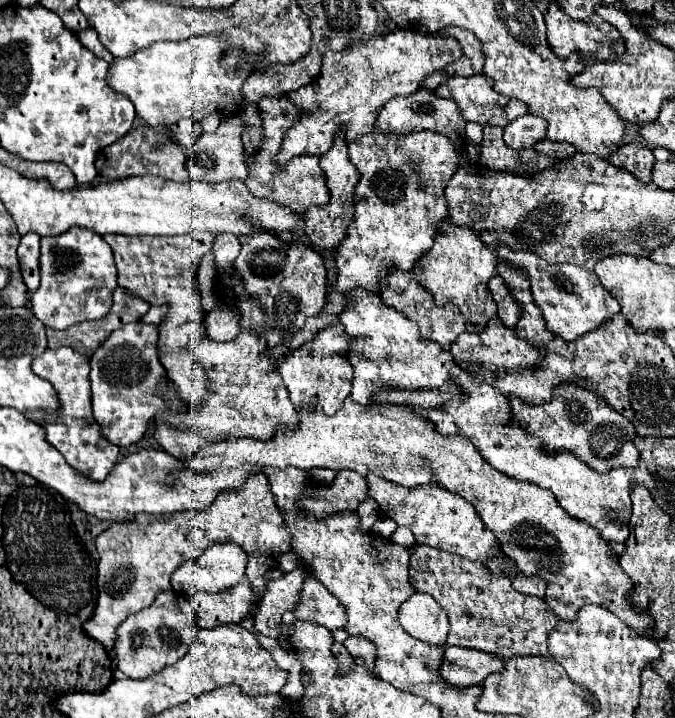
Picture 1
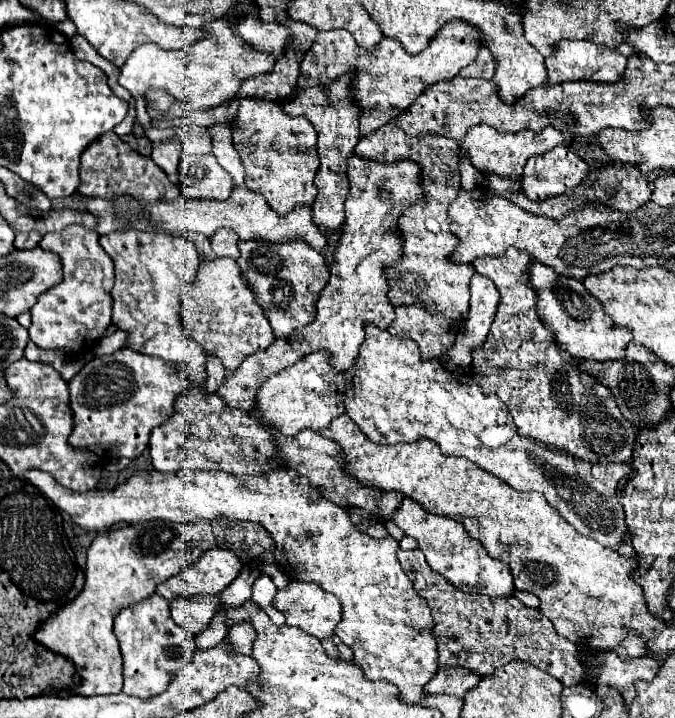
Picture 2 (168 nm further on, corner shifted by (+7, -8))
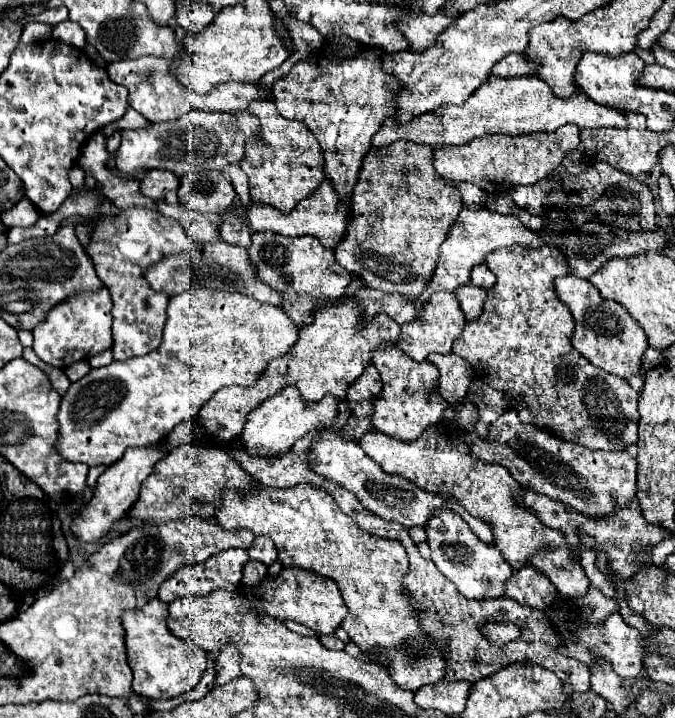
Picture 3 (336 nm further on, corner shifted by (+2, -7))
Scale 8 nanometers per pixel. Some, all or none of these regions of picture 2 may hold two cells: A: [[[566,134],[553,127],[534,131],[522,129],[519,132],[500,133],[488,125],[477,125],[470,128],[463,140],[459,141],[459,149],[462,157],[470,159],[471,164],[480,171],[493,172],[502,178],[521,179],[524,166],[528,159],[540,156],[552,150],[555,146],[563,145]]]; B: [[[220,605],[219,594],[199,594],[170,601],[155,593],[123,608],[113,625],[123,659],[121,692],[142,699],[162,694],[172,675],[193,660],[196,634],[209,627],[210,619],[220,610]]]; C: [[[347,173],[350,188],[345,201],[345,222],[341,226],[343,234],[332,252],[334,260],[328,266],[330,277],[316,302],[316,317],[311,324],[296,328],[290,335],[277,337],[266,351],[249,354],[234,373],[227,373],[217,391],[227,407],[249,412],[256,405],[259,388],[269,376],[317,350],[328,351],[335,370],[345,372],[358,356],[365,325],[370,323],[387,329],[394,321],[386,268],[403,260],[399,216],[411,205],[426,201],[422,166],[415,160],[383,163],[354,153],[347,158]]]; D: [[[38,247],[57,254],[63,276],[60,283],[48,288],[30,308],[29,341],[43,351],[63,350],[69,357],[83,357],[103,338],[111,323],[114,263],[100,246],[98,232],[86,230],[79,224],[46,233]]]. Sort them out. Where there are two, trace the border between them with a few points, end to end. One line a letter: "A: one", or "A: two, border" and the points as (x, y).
A: one
B: two, border (171, 601), (170, 614), (173, 619), (195, 636)
C: one
D: one

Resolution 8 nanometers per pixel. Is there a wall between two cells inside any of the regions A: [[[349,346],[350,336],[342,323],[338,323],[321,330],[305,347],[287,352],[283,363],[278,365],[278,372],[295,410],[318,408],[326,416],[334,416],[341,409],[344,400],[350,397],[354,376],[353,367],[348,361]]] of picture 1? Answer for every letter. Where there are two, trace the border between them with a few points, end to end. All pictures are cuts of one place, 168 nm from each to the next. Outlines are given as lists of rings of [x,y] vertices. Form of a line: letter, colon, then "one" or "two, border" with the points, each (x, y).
A: one

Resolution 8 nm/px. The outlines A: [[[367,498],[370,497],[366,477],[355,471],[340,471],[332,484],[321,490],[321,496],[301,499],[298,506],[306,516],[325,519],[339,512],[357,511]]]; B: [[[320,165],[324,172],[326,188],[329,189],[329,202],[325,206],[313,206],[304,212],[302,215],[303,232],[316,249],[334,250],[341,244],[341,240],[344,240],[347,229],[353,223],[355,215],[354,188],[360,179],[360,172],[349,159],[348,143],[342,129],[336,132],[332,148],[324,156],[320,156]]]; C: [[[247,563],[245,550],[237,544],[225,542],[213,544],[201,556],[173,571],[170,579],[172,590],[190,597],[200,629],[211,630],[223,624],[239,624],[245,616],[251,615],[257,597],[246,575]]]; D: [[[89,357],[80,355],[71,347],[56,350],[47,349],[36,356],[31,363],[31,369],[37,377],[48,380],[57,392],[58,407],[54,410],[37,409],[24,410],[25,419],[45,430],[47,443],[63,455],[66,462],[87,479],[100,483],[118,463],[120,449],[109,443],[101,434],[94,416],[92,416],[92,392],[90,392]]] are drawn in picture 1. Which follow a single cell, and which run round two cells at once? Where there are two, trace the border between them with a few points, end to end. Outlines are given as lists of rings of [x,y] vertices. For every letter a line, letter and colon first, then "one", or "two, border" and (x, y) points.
A: one
B: one
C: two, border (245, 574), (238, 582), (221, 591), (199, 590), (189, 596)
D: one

